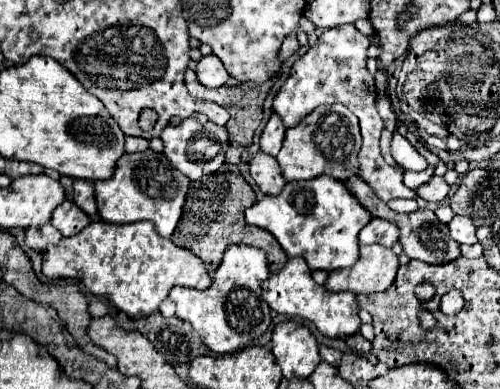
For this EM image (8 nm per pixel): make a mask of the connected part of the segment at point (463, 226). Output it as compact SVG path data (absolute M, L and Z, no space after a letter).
M454 215L454 219L448 223L450 227L450 237L458 243L466 243L466 245L474 245L478 243L476 239L476 227L470 221L470 217L462 217L462 215Z

